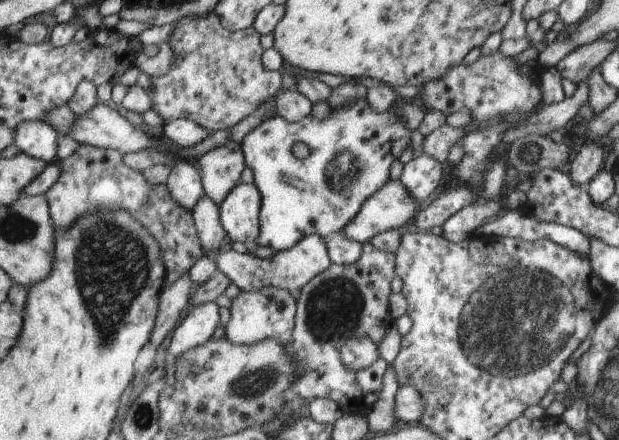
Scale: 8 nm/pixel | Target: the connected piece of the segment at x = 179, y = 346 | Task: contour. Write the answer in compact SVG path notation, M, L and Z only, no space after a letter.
M215 302L196 305L177 324L167 353L174 359L180 359L184 353L211 339L219 323L220 306Z

